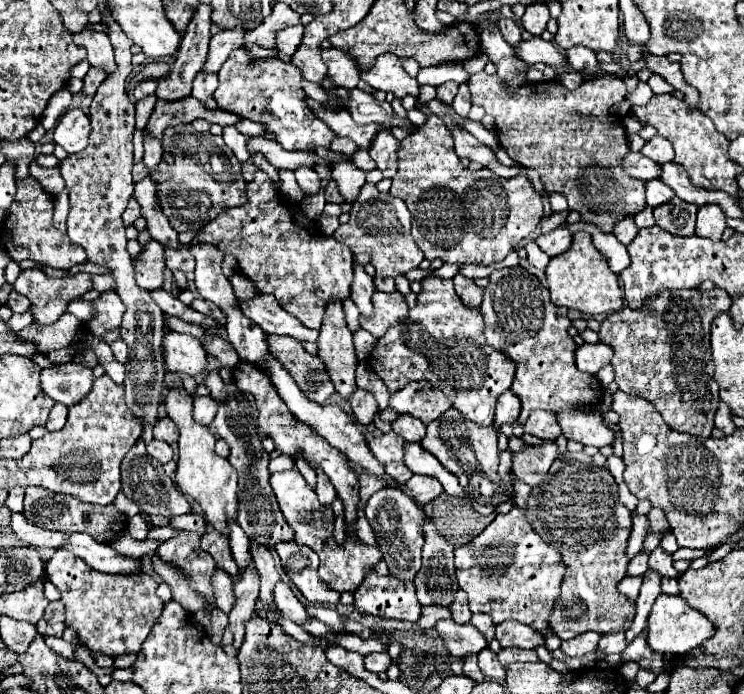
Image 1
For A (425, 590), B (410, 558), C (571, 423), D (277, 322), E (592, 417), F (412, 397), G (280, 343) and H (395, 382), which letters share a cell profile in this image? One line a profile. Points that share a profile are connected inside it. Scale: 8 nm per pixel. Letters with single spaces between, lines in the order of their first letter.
A
B
C E
D
F
G
H

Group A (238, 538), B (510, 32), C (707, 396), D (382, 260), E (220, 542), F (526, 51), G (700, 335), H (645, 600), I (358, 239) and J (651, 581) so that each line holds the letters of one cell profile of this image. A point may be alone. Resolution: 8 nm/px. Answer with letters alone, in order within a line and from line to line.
A
B
C G
D I
E
F
H J

